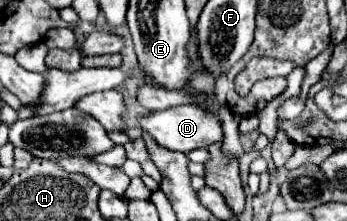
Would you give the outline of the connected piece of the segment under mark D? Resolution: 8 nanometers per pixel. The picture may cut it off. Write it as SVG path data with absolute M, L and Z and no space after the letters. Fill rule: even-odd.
M180 105L180 107L170 107L164 111L150 113L140 121L140 127L148 131L162 147L182 153L208 147L208 143L216 143L216 139L224 141L224 131L218 115L208 115L208 111L200 111L200 107L192 107L192 105Z

